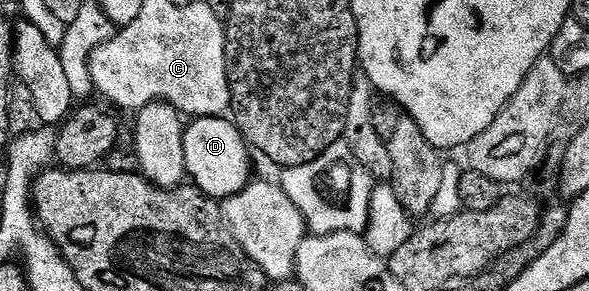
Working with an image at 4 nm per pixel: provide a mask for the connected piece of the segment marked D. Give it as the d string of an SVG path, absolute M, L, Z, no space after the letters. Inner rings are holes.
M227 117L192 118L184 127L182 149L185 153L185 172L191 185L198 187L208 198L223 200L234 196L245 190L253 177L250 147L235 121Z

